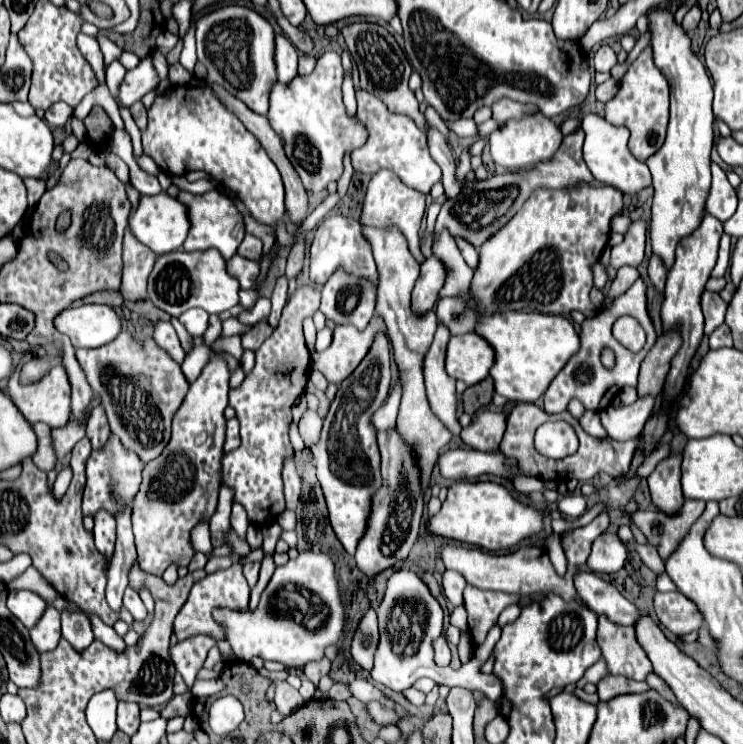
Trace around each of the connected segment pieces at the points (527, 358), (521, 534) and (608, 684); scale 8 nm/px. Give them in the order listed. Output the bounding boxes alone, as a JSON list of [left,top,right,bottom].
[[475,313,581,401],[429,481,543,551],[597,675,649,701]]

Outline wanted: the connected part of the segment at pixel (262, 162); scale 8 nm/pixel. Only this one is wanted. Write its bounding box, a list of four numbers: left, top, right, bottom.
[143,87,285,229]

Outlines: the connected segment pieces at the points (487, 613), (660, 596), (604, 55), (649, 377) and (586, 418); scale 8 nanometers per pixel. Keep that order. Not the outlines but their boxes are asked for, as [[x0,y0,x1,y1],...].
[[465,585,517,645],[655,591,705,635],[595,45,617,73],[637,333,681,397],[579,411,607,439]]

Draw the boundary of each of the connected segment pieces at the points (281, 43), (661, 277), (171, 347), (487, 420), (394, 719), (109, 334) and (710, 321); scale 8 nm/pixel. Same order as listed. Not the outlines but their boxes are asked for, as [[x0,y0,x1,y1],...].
[[275,33,299,83],[649,255,667,293],[153,321,185,363],[461,411,505,453],[367,703,399,725],[55,305,123,347],[701,291,727,335]]

